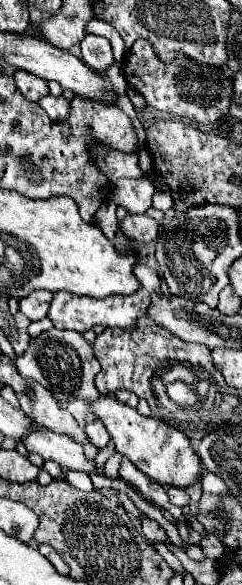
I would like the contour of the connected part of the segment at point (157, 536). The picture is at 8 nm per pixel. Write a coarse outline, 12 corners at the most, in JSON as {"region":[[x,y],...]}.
{"region":[[143,517],[143,535],[151,543],[169,539],[157,521]]}

